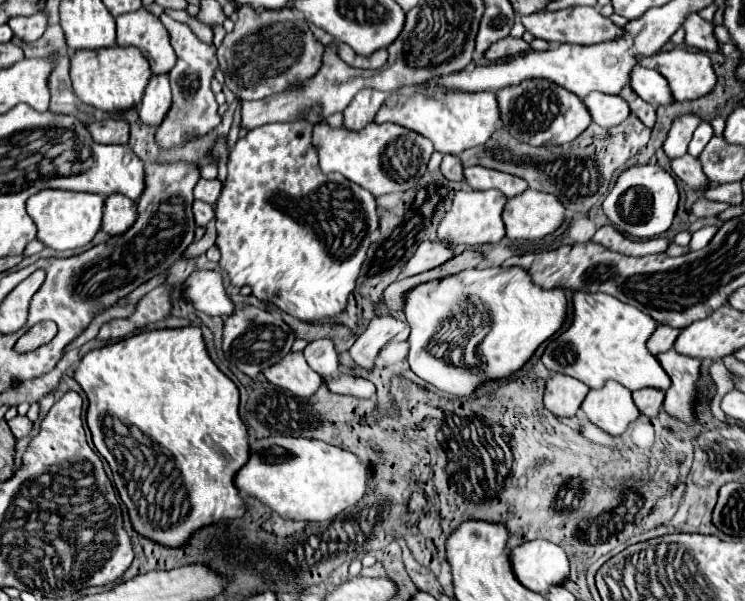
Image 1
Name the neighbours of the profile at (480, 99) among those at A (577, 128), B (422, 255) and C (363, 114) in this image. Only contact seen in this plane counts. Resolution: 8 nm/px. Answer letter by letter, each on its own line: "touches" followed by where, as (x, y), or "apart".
A: touches (497, 108)
B: apart
C: touches (380, 107)

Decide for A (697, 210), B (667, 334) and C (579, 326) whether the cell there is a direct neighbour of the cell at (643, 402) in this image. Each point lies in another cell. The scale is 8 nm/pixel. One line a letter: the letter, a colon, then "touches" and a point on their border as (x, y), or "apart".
A: apart
B: apart
C: touches (649, 387)

